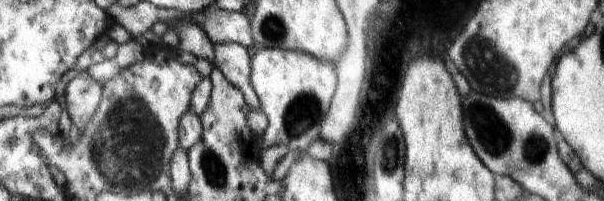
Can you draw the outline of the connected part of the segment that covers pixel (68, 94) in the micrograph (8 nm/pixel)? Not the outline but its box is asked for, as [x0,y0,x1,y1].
[65,71,101,131]

